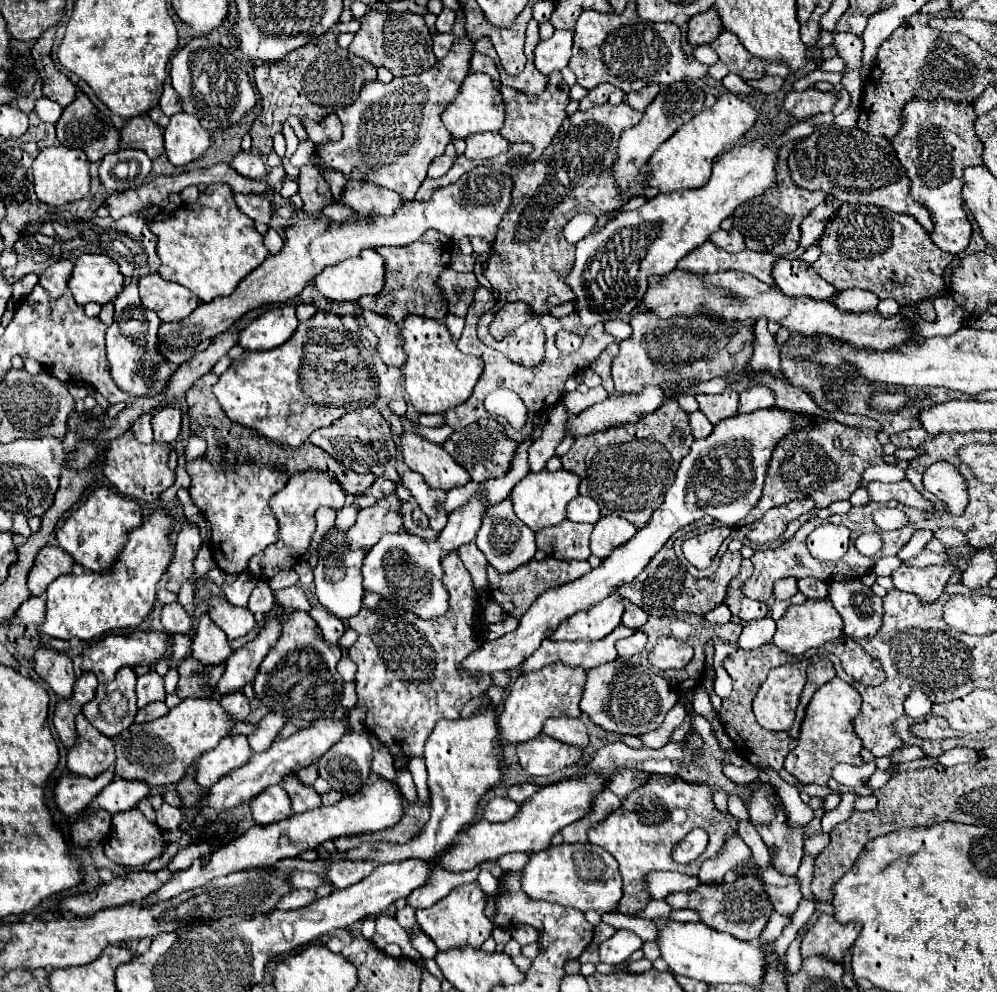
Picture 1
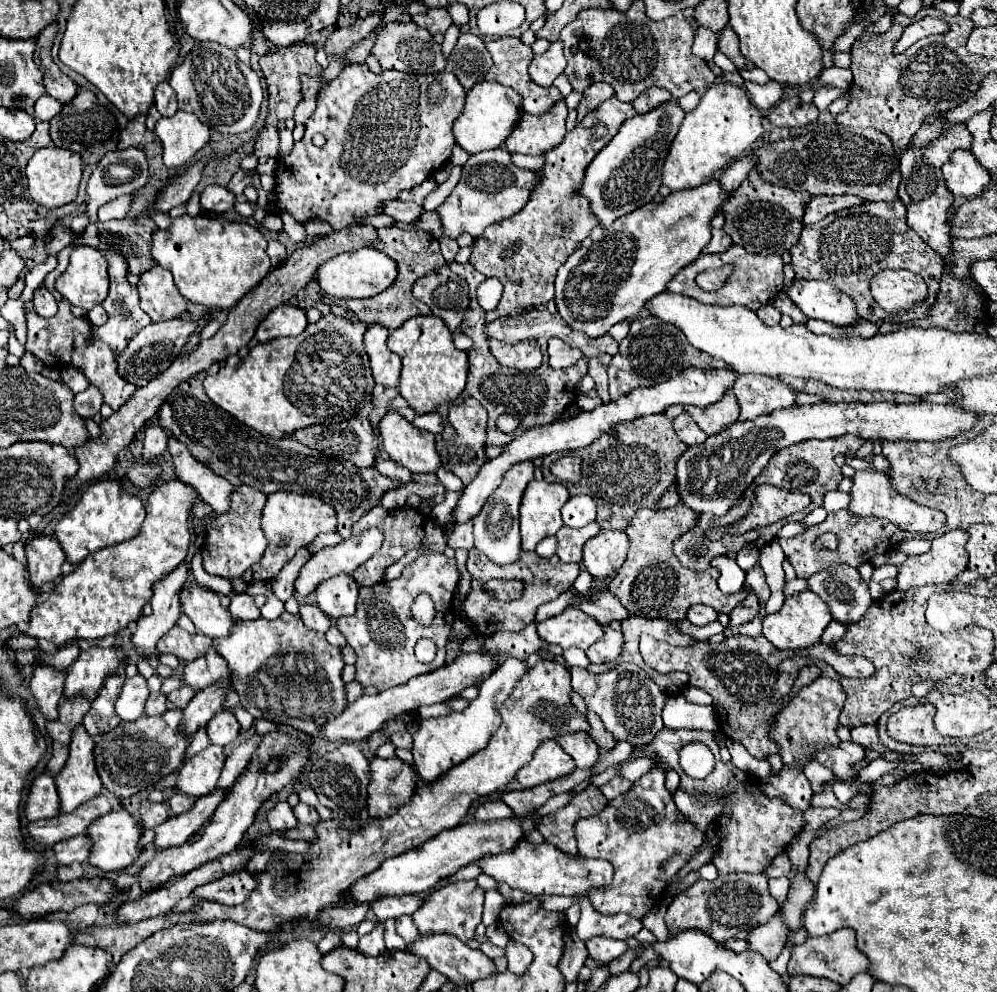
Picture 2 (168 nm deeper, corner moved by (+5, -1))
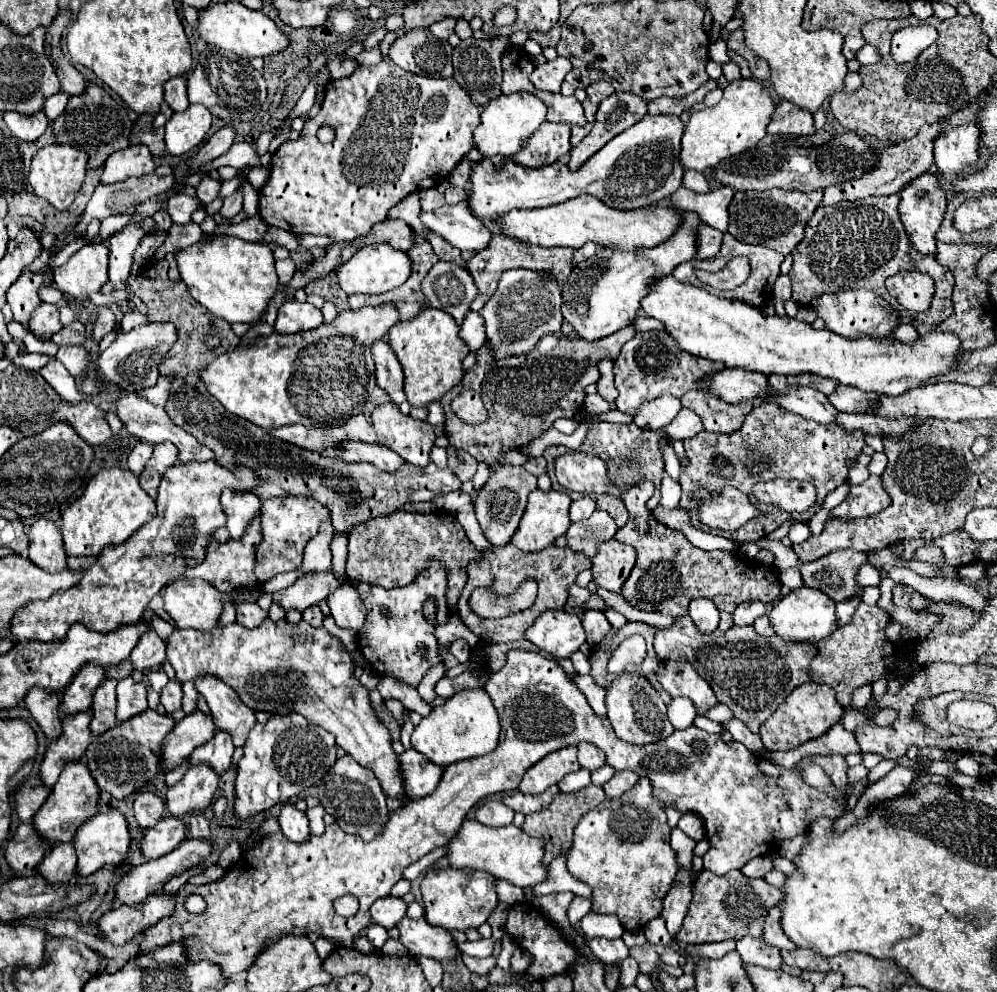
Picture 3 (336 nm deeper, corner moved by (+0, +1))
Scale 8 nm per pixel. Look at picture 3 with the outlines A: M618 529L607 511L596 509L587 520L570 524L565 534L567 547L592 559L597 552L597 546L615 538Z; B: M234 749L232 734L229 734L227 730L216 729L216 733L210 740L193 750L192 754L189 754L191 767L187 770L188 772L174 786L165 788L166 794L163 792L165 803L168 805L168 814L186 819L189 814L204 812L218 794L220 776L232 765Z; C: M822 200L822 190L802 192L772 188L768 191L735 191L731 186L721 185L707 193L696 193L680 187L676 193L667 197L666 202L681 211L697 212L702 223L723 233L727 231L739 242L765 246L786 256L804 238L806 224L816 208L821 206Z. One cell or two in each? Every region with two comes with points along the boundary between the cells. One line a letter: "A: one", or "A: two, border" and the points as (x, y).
A: one
B: two, border (191, 765), (203, 761), (220, 775)
C: two, border (735, 191), (727, 208), (727, 231)

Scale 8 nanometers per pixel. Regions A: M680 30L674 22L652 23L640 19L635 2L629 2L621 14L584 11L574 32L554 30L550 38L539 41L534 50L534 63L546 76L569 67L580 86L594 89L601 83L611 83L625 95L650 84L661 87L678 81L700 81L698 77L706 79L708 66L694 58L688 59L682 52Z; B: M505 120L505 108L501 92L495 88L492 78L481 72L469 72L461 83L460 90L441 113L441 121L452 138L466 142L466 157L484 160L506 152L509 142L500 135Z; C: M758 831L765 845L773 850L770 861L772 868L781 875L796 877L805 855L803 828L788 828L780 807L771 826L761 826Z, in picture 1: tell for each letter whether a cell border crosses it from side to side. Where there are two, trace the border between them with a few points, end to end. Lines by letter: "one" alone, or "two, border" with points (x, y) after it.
A: two, border (573, 32), (570, 49), (567, 66)
B: two, border (498, 131), (476, 132), (464, 139)
C: one

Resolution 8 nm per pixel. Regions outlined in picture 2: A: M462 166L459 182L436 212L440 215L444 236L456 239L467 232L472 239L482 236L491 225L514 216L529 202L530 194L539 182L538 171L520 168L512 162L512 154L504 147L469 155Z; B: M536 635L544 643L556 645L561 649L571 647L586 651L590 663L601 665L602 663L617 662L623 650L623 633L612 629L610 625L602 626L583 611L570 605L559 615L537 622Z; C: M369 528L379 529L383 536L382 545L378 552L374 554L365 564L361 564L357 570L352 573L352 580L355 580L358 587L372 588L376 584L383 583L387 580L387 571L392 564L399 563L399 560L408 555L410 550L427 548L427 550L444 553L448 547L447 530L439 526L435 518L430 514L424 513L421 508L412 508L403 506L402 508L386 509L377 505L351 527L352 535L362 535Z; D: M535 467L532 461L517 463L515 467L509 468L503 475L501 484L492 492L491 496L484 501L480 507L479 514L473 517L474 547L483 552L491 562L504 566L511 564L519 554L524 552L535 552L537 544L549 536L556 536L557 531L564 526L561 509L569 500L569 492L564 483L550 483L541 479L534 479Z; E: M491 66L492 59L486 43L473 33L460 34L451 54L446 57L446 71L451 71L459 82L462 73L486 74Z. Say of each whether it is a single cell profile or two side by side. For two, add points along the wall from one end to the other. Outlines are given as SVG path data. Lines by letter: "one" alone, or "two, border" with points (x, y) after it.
A: one
B: two, border (602, 626), (602, 635), (586, 651)
C: one
D: two, border (533, 478), (522, 493), (519, 506), (519, 537), (522, 550)
E: one

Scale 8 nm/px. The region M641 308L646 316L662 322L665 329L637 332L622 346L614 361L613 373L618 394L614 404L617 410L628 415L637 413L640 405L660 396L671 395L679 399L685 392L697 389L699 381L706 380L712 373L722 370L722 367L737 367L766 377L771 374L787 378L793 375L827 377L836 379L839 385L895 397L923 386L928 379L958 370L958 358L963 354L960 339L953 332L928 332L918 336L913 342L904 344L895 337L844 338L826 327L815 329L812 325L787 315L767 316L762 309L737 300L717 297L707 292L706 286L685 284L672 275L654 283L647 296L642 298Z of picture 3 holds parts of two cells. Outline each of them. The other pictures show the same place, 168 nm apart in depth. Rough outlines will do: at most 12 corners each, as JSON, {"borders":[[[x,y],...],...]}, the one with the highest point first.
{"borders":[[[670,275],[641,301],[685,353],[886,397],[960,339],[849,339]],[[665,329],[637,332],[613,373],[633,415],[679,399],[724,363],[685,353]]]}

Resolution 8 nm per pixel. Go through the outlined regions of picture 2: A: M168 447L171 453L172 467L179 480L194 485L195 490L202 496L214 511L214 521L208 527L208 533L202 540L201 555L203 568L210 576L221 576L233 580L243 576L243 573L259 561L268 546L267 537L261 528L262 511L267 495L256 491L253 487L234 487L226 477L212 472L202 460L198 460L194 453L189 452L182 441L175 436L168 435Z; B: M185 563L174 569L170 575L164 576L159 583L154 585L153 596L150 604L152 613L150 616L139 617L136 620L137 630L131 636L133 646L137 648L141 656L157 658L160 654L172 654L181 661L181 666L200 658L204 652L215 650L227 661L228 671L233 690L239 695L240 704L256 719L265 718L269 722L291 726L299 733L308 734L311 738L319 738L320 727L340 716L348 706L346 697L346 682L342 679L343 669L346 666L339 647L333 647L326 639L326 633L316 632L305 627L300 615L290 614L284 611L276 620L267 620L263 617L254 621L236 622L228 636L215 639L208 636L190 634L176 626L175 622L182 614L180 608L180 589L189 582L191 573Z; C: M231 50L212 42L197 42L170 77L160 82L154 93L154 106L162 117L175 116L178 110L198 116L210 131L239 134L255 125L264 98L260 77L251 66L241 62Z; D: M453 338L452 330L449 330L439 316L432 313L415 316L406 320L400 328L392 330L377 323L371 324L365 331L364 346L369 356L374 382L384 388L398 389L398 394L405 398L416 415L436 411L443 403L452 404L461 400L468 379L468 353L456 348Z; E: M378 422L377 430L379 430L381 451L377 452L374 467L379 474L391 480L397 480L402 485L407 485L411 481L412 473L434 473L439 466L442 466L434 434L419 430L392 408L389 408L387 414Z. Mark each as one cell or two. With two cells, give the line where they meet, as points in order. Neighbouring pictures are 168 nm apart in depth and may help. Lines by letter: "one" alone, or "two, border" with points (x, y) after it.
A: two, border (234, 487), (233, 493), (230, 496), (230, 508), (222, 513), (214, 513)
B: two, border (175, 625), (155, 644), (159, 654)
C: two, border (167, 79), (175, 93), (178, 109)
D: two, border (391, 330), (386, 338), (386, 345), (400, 358), (401, 363), (396, 388)
E: two, border (380, 451), (396, 461), (412, 472)

